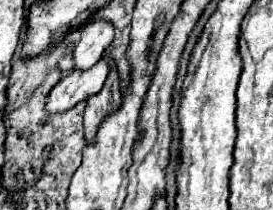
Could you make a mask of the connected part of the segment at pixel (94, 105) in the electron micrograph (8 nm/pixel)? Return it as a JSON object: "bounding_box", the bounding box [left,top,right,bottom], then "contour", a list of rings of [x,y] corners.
{"bounding_box":[84,56,122,140],"contour":[[[104,56],[106,62],[110,62],[110,74],[106,78],[104,88],[90,96],[86,100],[86,110],[84,110],[84,130],[86,130],[86,140],[94,140],[96,128],[102,122],[102,116],[106,116],[106,112],[110,112],[112,108],[118,108],[122,102],[122,94],[120,94],[120,76],[116,70],[116,62],[112,56]]]}

